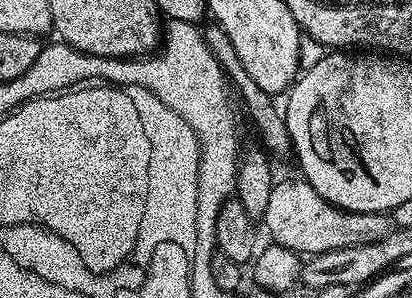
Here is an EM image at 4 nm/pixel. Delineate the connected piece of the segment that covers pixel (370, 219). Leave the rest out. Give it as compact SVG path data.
M305 179L298 180L278 180L272 187L261 221L265 223L271 237L269 239L274 244L296 255L308 257L329 250L344 249L346 246L380 241L387 235L389 219L386 214L350 212L348 209L337 208L322 199Z

